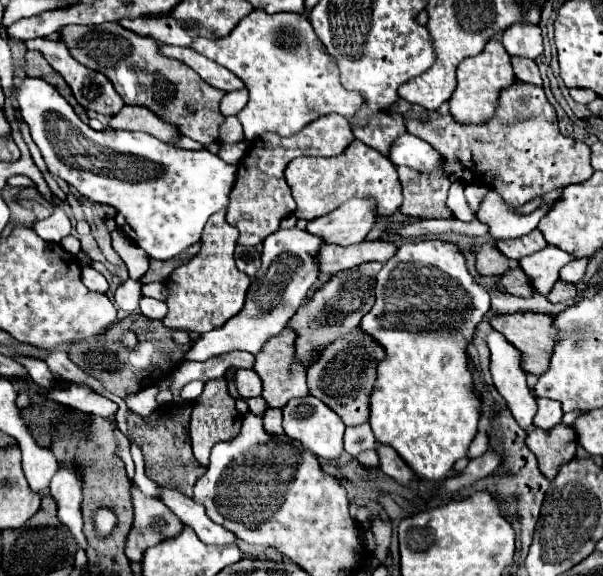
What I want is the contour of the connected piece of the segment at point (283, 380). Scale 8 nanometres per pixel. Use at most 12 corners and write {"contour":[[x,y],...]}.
{"contour":[[292,328],[256,354],[262,398],[284,408],[308,394]]}

